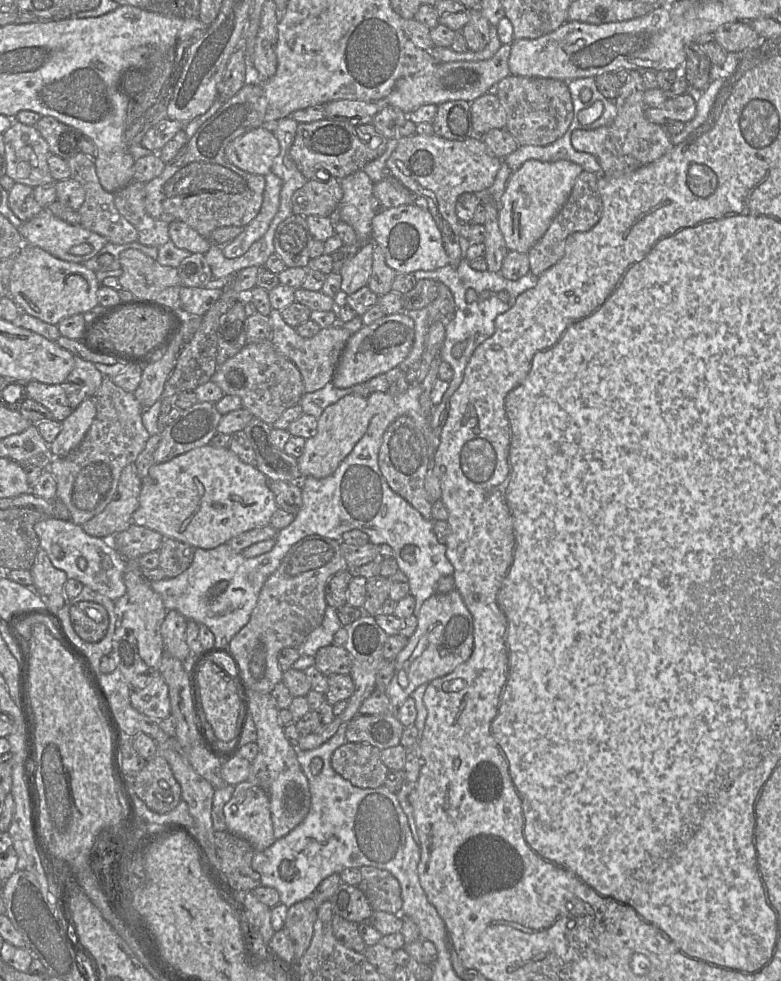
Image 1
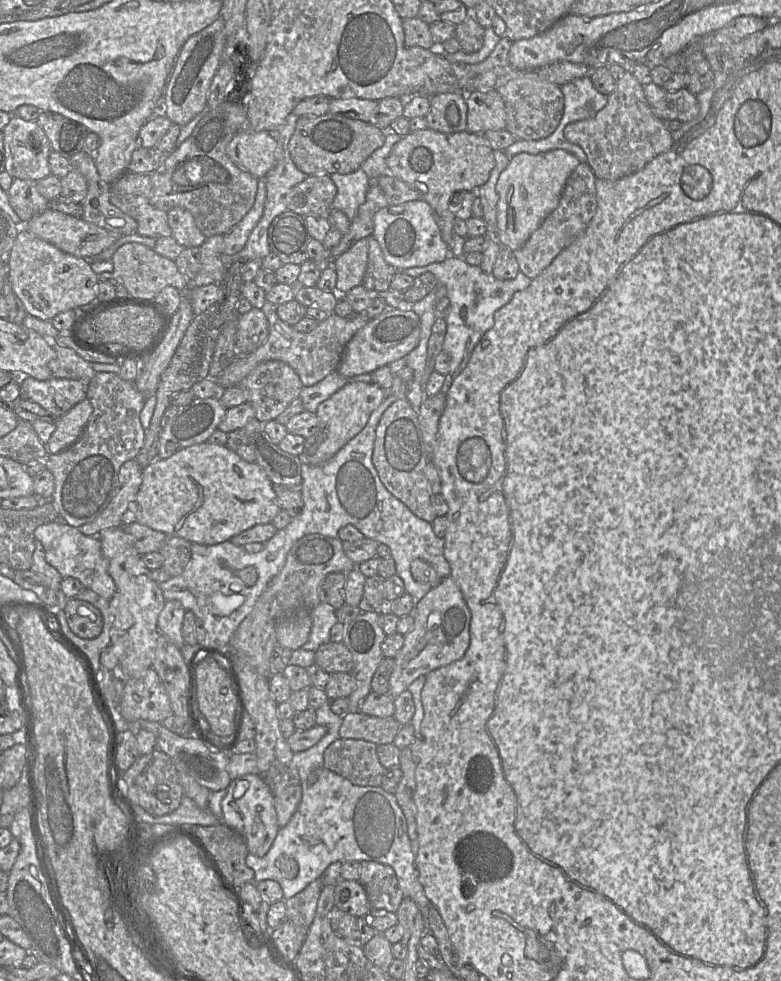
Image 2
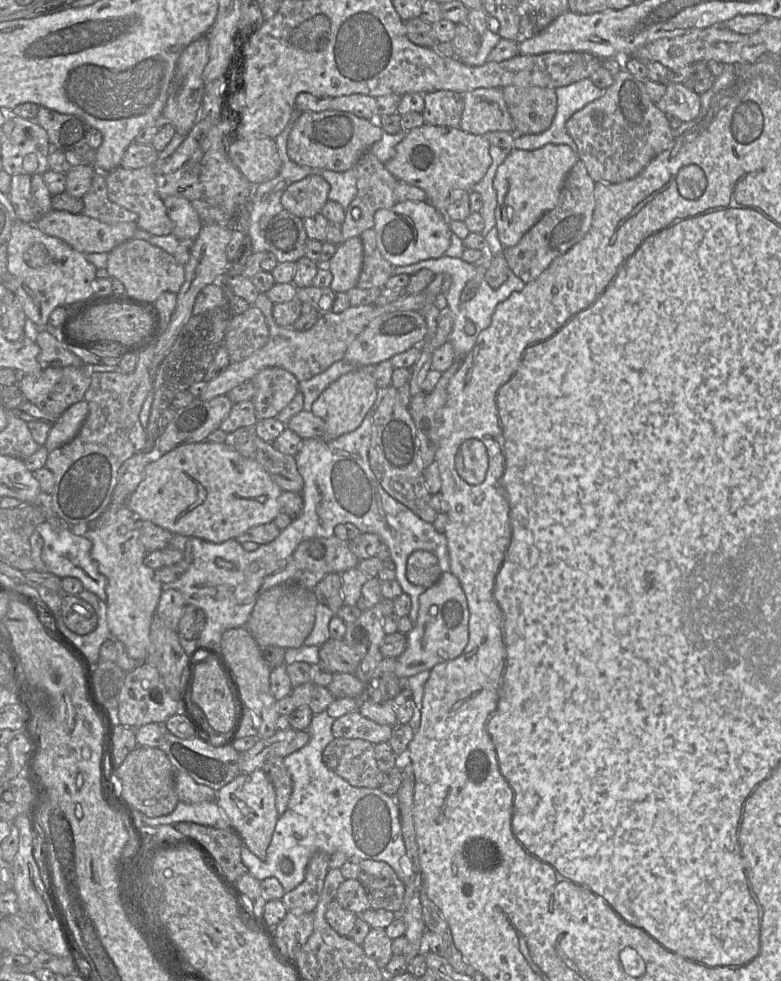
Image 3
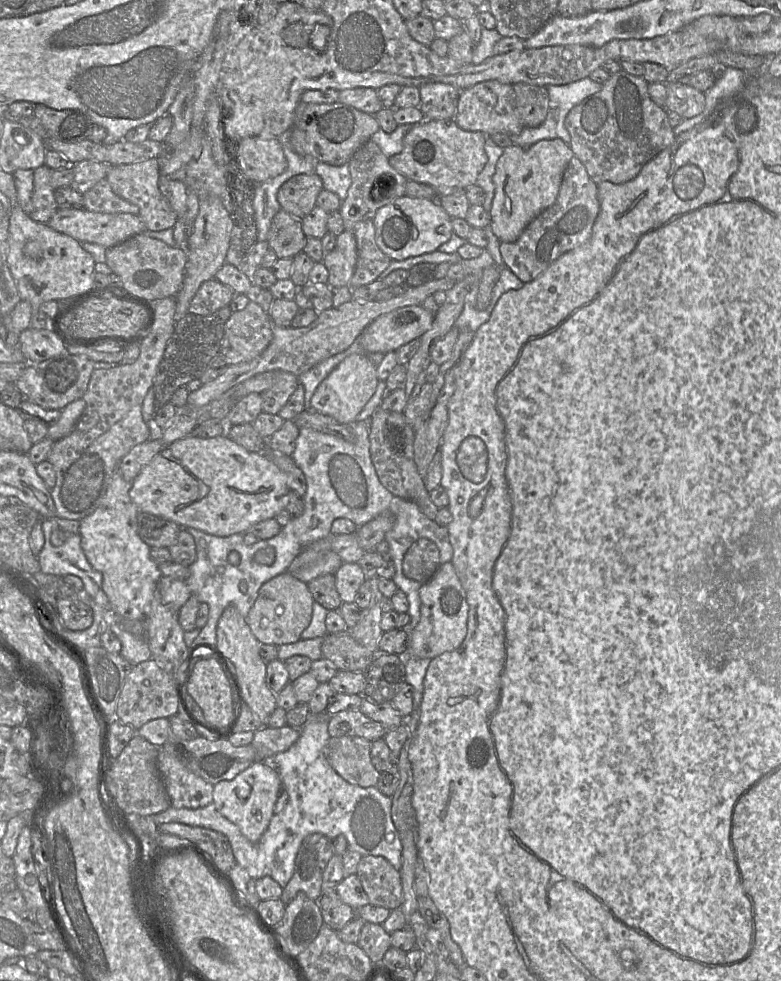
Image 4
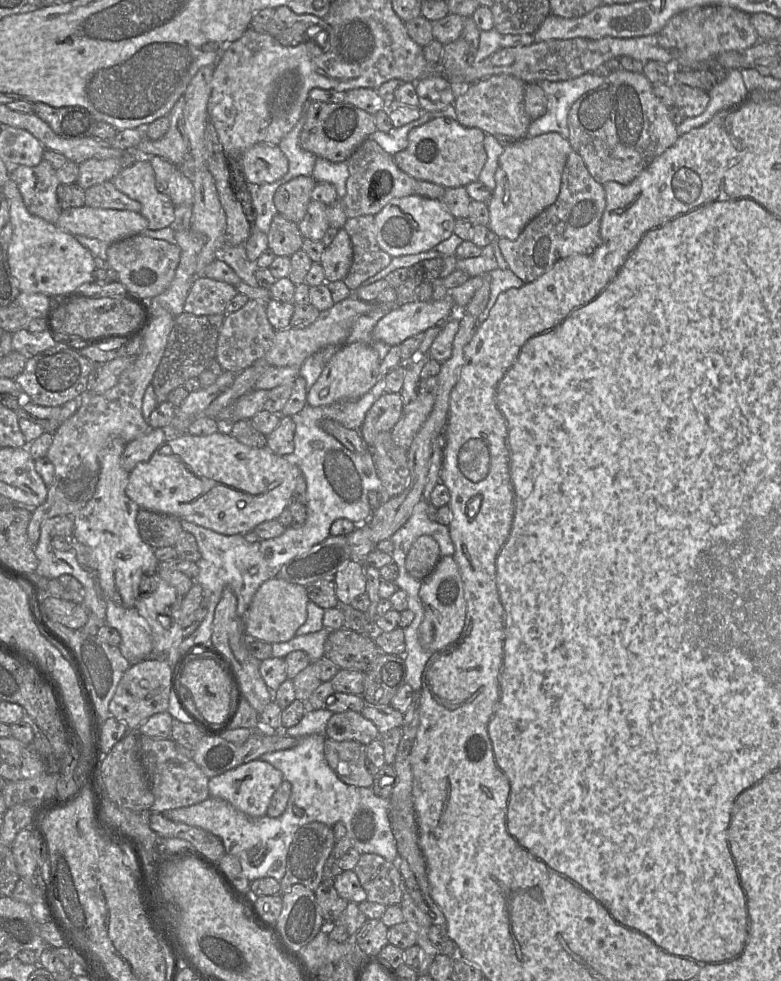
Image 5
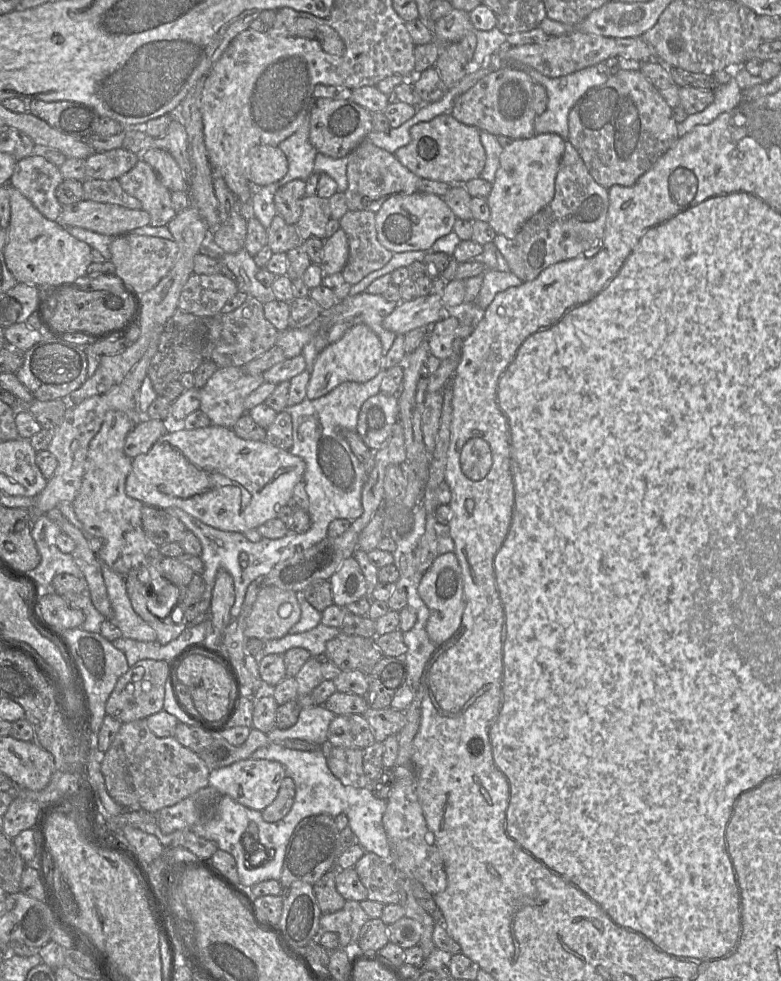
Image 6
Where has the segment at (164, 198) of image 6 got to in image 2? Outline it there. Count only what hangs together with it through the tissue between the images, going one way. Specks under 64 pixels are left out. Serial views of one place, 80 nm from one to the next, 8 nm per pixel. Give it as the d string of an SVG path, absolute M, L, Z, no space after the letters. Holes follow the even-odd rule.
M127 170L110 184L110 202L136 220L137 233L158 239L172 235L167 212L150 202L151 175Z

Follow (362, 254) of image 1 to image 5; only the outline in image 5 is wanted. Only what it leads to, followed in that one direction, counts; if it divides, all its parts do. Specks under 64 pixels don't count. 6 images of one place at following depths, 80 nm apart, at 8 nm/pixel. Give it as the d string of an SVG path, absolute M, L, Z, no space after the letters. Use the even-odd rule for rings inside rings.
M339 229L333 241L324 248L320 264L324 269L326 282L343 280L353 261L353 248L349 234Z

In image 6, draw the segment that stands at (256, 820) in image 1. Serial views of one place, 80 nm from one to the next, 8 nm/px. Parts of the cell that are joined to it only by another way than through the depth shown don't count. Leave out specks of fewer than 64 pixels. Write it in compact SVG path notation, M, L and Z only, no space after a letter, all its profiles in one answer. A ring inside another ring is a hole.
M245 759L229 766L211 770L209 785L217 789L221 795L228 795L241 805L263 811L277 797L283 779L286 777L284 766L272 760Z

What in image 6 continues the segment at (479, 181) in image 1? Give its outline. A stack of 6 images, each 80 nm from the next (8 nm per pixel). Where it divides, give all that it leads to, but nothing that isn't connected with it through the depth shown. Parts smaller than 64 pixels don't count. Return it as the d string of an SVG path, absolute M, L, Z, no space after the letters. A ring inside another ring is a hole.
M445 113L413 125L410 136L410 143L397 149L394 154L403 166L418 177L450 185L463 185L480 177L486 163L486 153L477 127L463 124L452 114Z

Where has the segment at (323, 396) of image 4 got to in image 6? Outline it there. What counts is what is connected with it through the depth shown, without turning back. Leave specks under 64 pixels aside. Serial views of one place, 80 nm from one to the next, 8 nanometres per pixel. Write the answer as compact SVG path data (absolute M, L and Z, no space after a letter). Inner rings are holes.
M357 324L348 329L342 338L324 348L317 356L310 372L306 388L306 398L318 399L343 382L364 383L374 378L382 370L382 345L378 335L365 324Z

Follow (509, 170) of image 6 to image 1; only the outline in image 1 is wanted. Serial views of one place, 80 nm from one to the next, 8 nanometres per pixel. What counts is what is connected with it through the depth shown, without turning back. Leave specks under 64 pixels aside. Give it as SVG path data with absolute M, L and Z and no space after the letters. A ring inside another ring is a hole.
M534 159L527 160L517 170L512 170L505 191L501 196L498 218L500 231L509 250L520 253L529 252L547 231L553 218L567 201L574 183L582 171L583 168L580 165L568 160L543 162Z

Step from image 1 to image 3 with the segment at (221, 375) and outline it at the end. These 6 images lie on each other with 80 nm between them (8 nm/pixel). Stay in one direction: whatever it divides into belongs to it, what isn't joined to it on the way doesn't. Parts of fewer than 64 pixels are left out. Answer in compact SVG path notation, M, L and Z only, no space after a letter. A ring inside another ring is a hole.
M269 367L260 371L252 380L256 393L252 398L258 421L276 418L299 391L299 381L289 371Z

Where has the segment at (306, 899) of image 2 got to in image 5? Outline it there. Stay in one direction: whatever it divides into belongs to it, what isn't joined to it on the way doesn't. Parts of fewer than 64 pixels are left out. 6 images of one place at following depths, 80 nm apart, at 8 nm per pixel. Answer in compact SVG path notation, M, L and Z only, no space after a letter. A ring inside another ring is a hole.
M311 822L298 829L288 849L286 872L280 880L279 894L288 893L294 884L302 884L315 892L323 880L324 866L335 844L333 828L324 823Z

